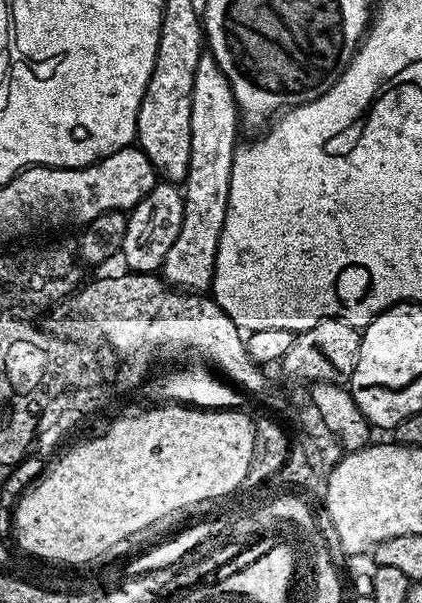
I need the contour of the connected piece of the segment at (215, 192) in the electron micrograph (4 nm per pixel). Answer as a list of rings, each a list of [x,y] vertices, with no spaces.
[[[202,54],[199,66],[195,66],[195,86],[191,102],[191,158],[189,169],[183,181],[183,222],[171,250],[167,250],[167,258],[159,269],[166,284],[187,292],[204,293],[213,283],[215,258],[219,250],[219,238],[223,234],[223,226],[227,218],[227,202],[231,190],[231,166],[233,156],[239,147],[237,140],[237,124],[239,125],[239,109],[235,102],[235,94],[227,82],[227,78],[219,70],[215,58]]]

